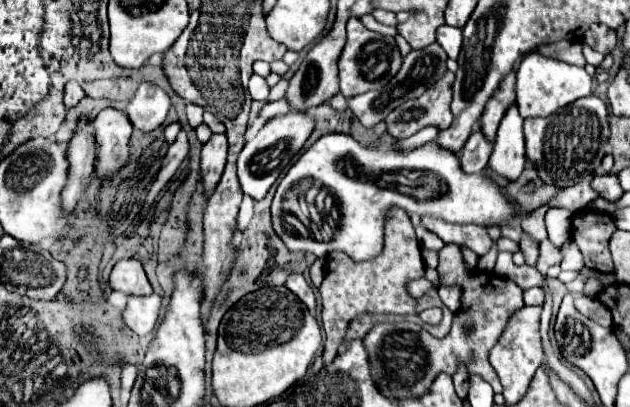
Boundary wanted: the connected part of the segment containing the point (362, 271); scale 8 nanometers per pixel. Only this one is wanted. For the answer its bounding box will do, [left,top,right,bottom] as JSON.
[320,207,424,363]

